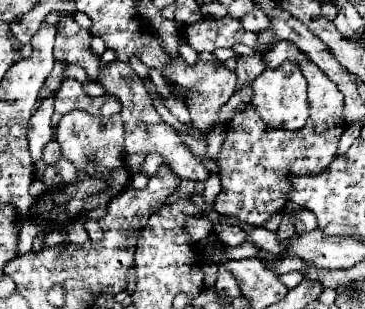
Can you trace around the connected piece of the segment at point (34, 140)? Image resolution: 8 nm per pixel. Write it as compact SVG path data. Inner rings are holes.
M47 97L43 99L35 115L29 119L29 151L33 163L41 161L43 147L53 139L51 115L53 115L53 97Z

